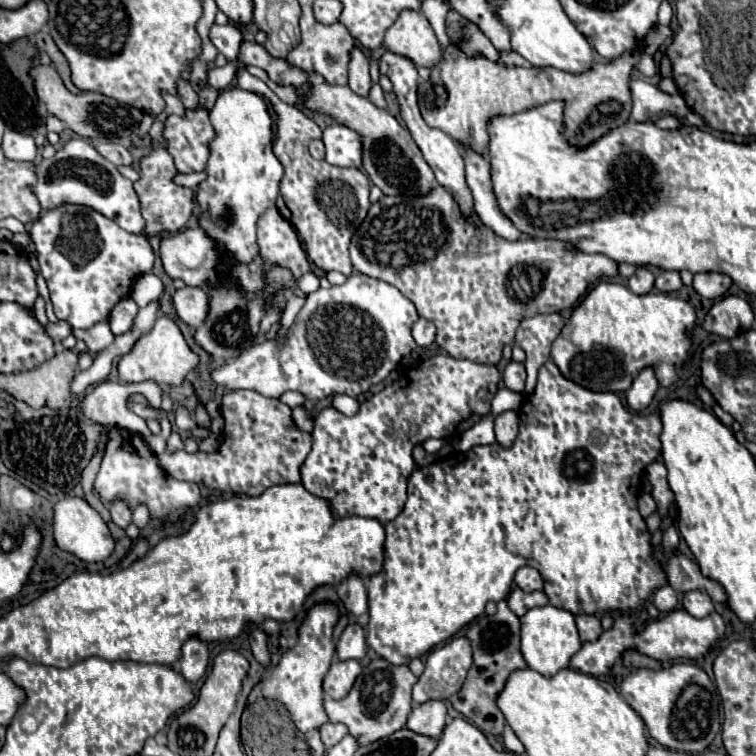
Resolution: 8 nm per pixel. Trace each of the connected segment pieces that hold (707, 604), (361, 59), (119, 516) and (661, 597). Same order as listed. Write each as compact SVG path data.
M685 592L681 598L683 608L693 616L693 618L705 618L707 614L713 612L713 602L709 600L709 596L705 596L703 592Z
M355 48L351 52L351 62L349 62L349 88L359 94L359 96L369 96L371 90L371 78L369 78L369 60L365 54Z
M113 502L111 506L109 506L109 512L111 512L111 520L119 526L119 528L123 528L123 530L127 530L127 526L131 524L131 512L129 512L129 508L125 508L123 504L119 504L119 502Z
M663 586L655 592L653 596L653 604L659 612L671 612L679 606L679 598L677 598L677 592L671 588L671 586Z

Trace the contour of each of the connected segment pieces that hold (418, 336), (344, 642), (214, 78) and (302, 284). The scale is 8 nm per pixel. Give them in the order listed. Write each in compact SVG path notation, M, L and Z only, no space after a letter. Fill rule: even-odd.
M419 318L415 324L413 324L413 340L417 342L417 346L421 348L427 348L433 344L435 340L435 328L429 320L425 318Z
M349 624L335 644L335 654L339 660L361 660L367 652L365 632L359 624Z
M237 62L227 64L227 66L223 66L223 68L211 68L211 70L209 70L209 76L207 76L208 84L216 90L225 90L225 88L231 84L233 76L235 76L235 64L237 64Z
M308 272L299 279L298 287L303 293L309 294L320 287L320 282L312 272Z

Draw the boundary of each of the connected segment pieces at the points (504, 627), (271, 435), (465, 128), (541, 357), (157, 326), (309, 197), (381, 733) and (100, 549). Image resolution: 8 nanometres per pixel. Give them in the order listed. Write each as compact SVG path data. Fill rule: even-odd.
M501 600L497 604L497 612L493 616L483 614L479 618L475 618L467 626L465 636L471 642L473 664L471 664L471 670L467 672L463 688L451 698L451 706L459 714L463 714L469 722L473 722L479 730L499 738L503 734L505 716L497 708L495 700L501 694L501 690L505 688L509 674L527 666L521 652L519 652L519 618L509 610L507 602Z
M233 390L231 394L225 394L221 400L221 416L225 418L225 440L215 450L213 454L189 454L185 450L177 452L165 452L159 456L161 466L177 480L187 480L195 484L205 484L209 490L219 490L219 492L231 492L231 494L245 494L245 496L259 496L267 488L277 486L277 484L295 484L301 482L299 468L305 462L307 454L311 452L313 438L309 432L301 432L293 418L291 418L291 408L283 404L281 400L275 398L265 398L253 390Z
M449 46L441 64L431 70L429 82L419 84L419 108L423 120L431 128L443 130L457 144L485 156L489 138L487 124L495 116L509 116L561 100L563 106L563 138L577 148L585 148L607 132L629 122L631 96L629 72L639 52L625 52L611 64L595 64L581 76L565 74L555 68L505 68L483 56L467 58L459 48Z
M557 312L535 314L535 316L521 320L517 334L515 334L515 346L525 350L527 354L527 360L525 360L525 368L527 368L525 394L527 396L535 390L537 370L549 360L551 344L559 336L563 326L565 326L565 318Z
M159 316L155 320L153 328L135 342L131 352L121 356L117 370L119 370L119 378L123 382L155 380L157 384L179 386L183 382L183 378L187 376L187 372L191 372L195 366L197 366L197 356L187 346L187 342L185 342L181 330L177 328L177 324L167 316Z
M239 72L239 86L243 90L253 90L259 92L263 96L267 96L267 100L271 102L275 114L277 114L277 128L275 128L275 140L273 140L273 154L277 156L277 160L283 164L285 168L285 176L281 182L281 192L277 198L277 208L281 212L283 218L287 218L301 242L303 248L307 252L307 258L311 262L315 262L317 268L329 272L329 270L337 270L345 276L349 276L353 272L351 260L349 260L349 240L353 236L353 232L361 226L363 218L367 216L369 210L369 186L371 182L367 180L369 176L359 170L359 168L339 168L333 166L325 160L315 160L309 154L309 142L317 136L323 134L323 130L311 120L307 118L299 108L293 108L285 102L281 102L271 90L269 86L251 76L249 72ZM327 182L327 196L329 200L325 200L325 204L319 198L319 188ZM339 182L343 184L343 194L337 196L339 192L335 192L335 186L339 188Z
M375 658L369 662L369 666L363 668L351 692L345 698L341 700L333 700L329 696L325 698L325 712L331 722L341 722L349 728L349 734L357 740L357 746L369 746L405 726L407 716L413 708L411 686L415 682L417 676L407 666L393 668L387 660Z
M73 494L55 504L53 534L55 534L55 542L57 542L57 546L61 550L73 552L77 558L81 558L85 562L104 561L105 558L109 558L109 554L115 548L115 542L113 542L113 538L109 534L109 528L103 522L103 518L99 516L99 512L93 510L83 498L77 498ZM71 520L73 520L73 534L71 534Z

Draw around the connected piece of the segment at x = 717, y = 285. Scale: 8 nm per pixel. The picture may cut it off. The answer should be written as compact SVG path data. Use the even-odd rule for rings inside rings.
M703 272L703 274L693 274L693 288L699 296L703 298L719 298L723 296L731 286L731 278L725 274L717 272Z

